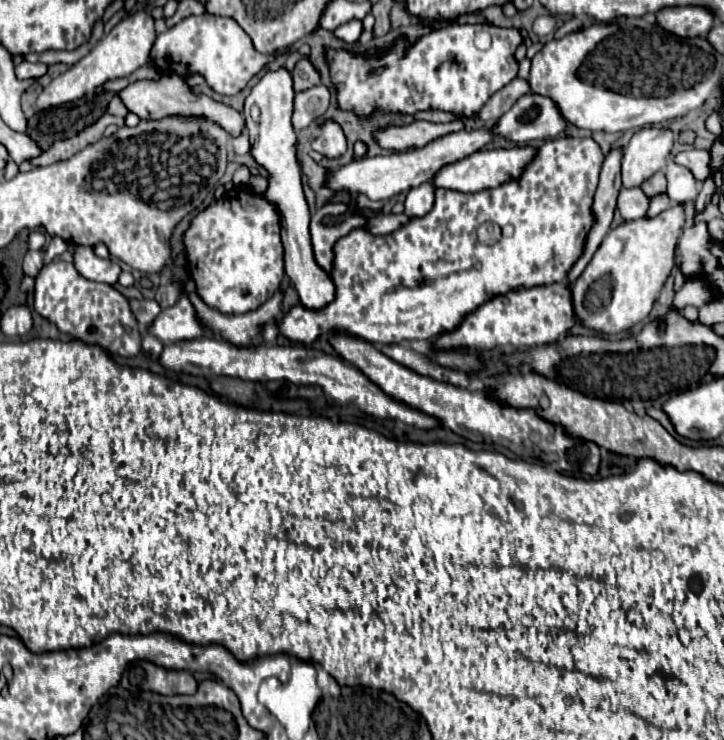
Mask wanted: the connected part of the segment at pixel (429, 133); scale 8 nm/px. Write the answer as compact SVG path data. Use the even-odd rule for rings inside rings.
M454 120L454 122L446 122L446 124L434 124L434 122L412 122L408 126L392 126L386 130L378 130L376 132L376 140L382 148L386 150L396 150L396 152L404 152L404 150L412 150L412 148L422 148L428 142L458 132L464 128L462 120Z

